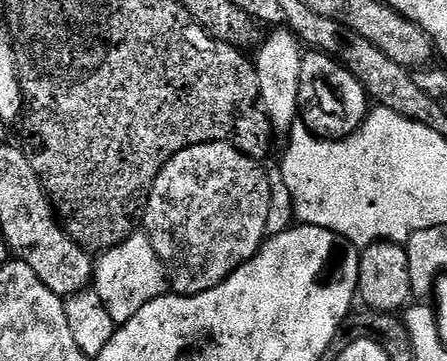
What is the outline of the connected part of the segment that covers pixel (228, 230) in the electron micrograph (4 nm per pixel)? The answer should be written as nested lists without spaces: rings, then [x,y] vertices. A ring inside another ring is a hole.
[[[212,141],[179,151],[155,179],[143,210],[143,232],[151,239],[155,255],[159,255],[165,264],[168,288],[176,296],[199,295],[223,283],[265,244],[270,232],[269,212],[273,209],[273,189],[261,165],[260,160],[243,155],[225,141]]]

